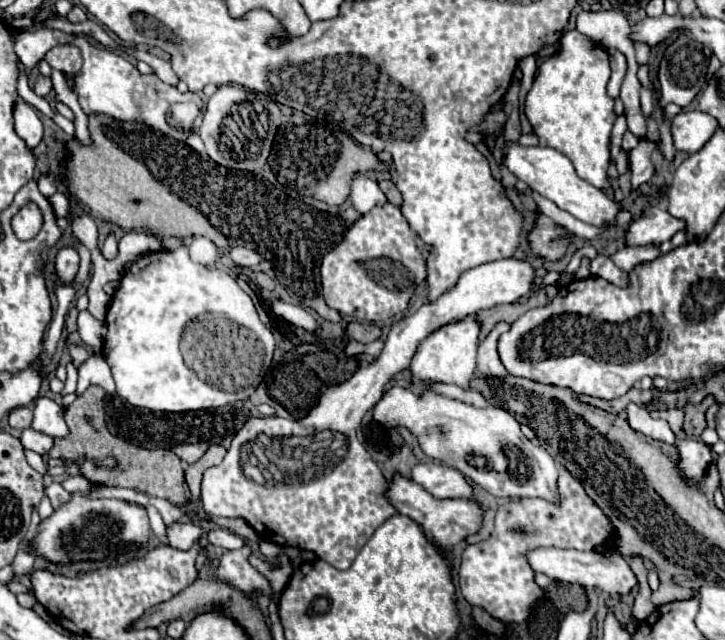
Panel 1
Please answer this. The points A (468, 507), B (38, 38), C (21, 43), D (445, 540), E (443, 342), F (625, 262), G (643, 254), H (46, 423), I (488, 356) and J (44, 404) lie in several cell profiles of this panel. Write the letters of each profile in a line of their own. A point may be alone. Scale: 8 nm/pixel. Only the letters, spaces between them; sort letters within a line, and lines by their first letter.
A D
B C
E
F G
H J
I

